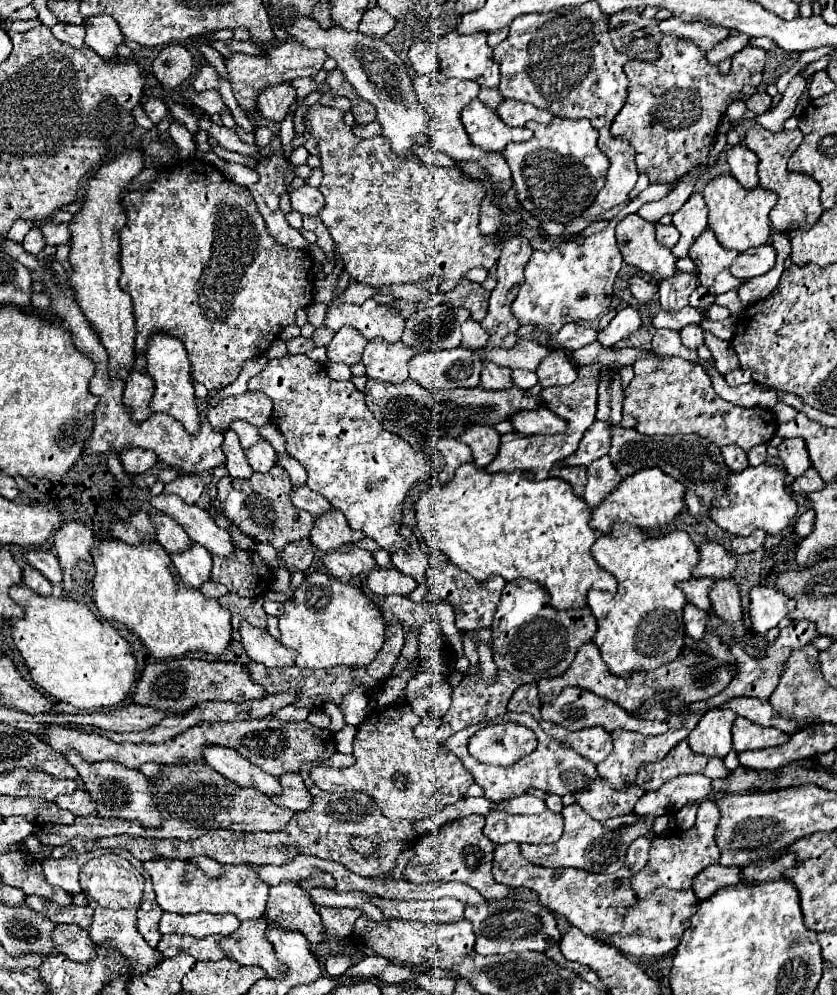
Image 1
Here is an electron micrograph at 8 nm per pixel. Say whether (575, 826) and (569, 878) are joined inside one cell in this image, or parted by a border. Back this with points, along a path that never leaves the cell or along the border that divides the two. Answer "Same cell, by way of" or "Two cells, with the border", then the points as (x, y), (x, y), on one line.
Two cells, with the border (532, 863), (532, 865), (547, 868), (578, 868), (584, 869), (584, 871), (588, 871), (588, 873), (610, 874)

